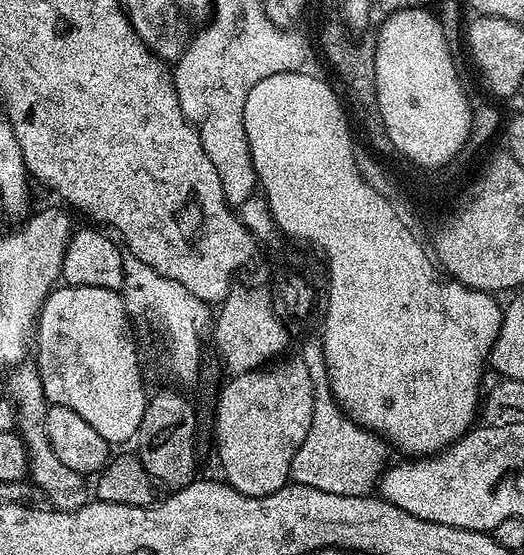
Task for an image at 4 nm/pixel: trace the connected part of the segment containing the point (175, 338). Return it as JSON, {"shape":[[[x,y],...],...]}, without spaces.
{"shape":[[[122,250],[124,281],[120,295],[127,311],[133,315],[142,307],[152,311],[168,339],[169,357],[167,359],[172,371],[185,383],[196,381],[201,369],[203,337],[211,325],[210,306],[198,296],[192,295],[183,283],[177,283],[165,275],[159,274],[153,267],[143,263],[138,256],[129,250]]]}

